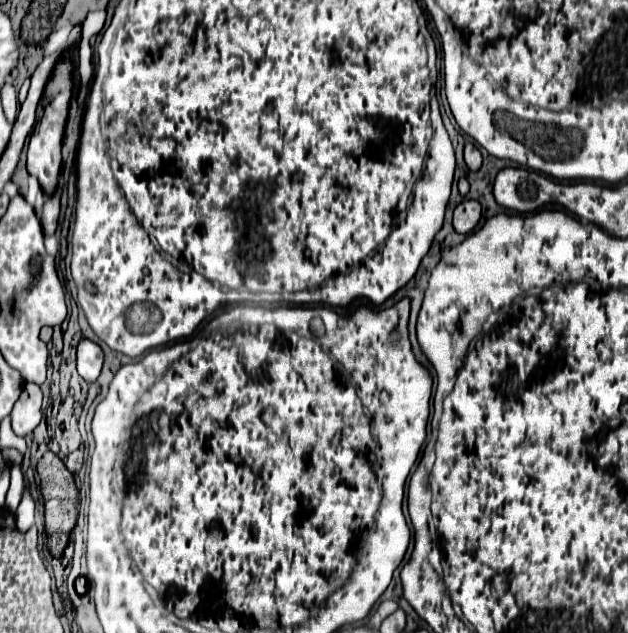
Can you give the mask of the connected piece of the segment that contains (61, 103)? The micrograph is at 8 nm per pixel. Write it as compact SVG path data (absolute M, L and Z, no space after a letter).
M60 63L56 67L54 77L50 79L42 103L38 107L38 115L36 115L36 125L32 129L30 135L30 143L28 143L28 173L36 175L42 189L52 195L56 191L58 185L58 177L60 177L60 163L62 163L62 135L64 135L64 125L66 125L66 117L68 117L68 103L70 103L70 91L72 91L72 81L70 81L70 63Z

